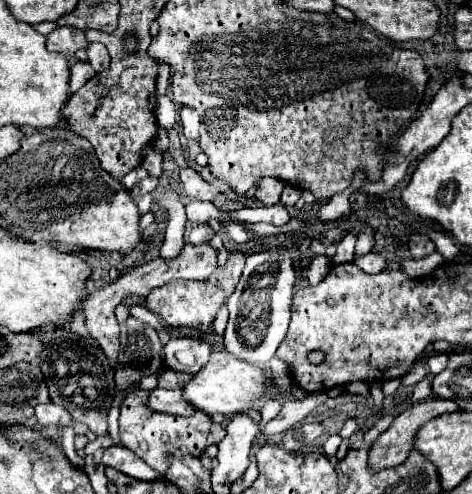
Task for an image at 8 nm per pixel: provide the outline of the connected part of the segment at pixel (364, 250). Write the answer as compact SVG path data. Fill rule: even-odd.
M362 226L360 228L360 234L358 234L358 240L356 240L356 256L364 256L372 250L374 246L374 230L370 226Z

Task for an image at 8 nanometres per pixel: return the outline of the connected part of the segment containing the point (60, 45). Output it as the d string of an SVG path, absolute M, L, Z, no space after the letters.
M60 26L54 28L48 36L46 36L46 46L52 52L60 52L60 54L74 54L80 48L88 46L88 40L84 36L82 30L78 28L70 28L70 26Z

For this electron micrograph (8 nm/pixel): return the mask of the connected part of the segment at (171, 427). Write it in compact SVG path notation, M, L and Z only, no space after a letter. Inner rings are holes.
M136 390L128 394L120 408L120 444L130 448L138 458L142 458L148 466L158 470L158 476L164 478L170 468L168 458L184 458L200 454L206 446L218 444L224 438L224 428L204 412L194 412L192 416L170 416L156 410L148 410L144 406L144 390Z

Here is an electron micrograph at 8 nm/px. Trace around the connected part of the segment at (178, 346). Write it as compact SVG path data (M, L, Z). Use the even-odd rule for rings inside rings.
M172 338L162 346L162 366L194 374L214 352L212 344L194 338Z

